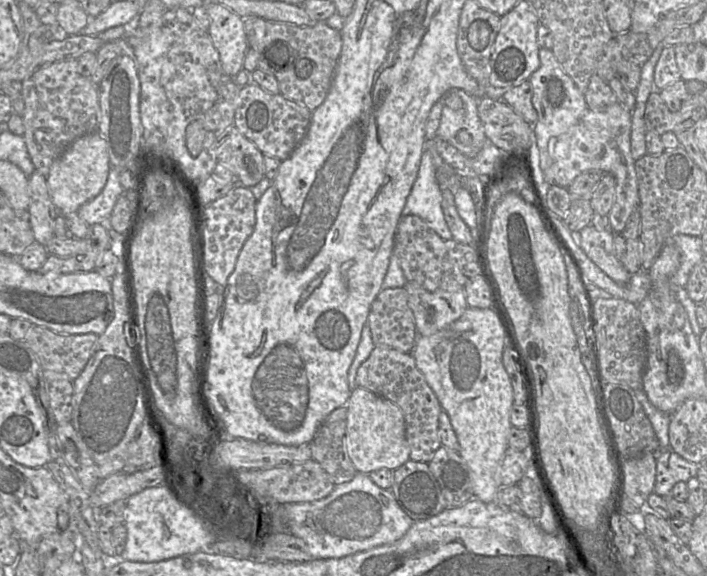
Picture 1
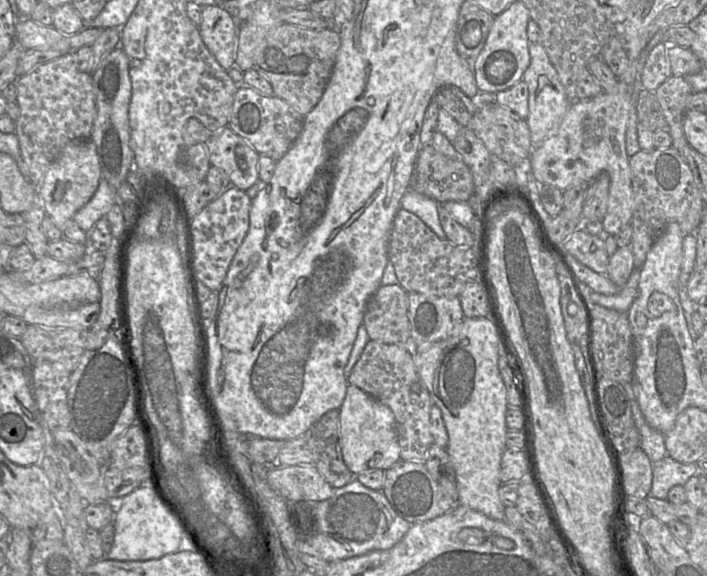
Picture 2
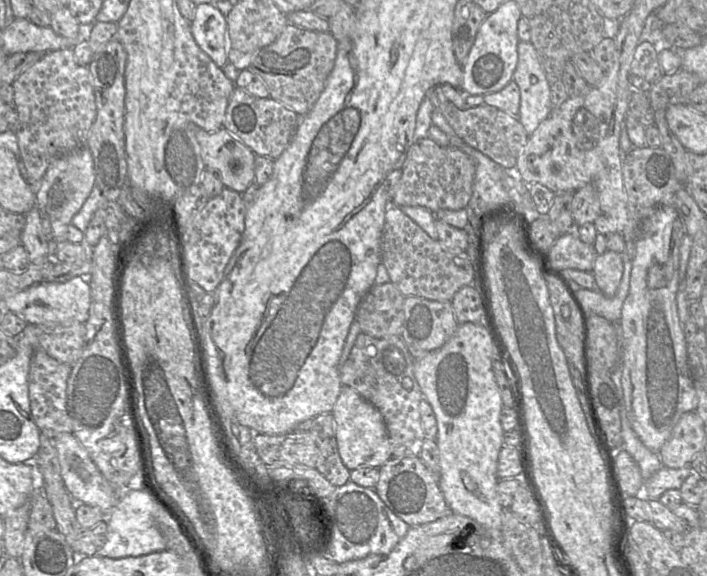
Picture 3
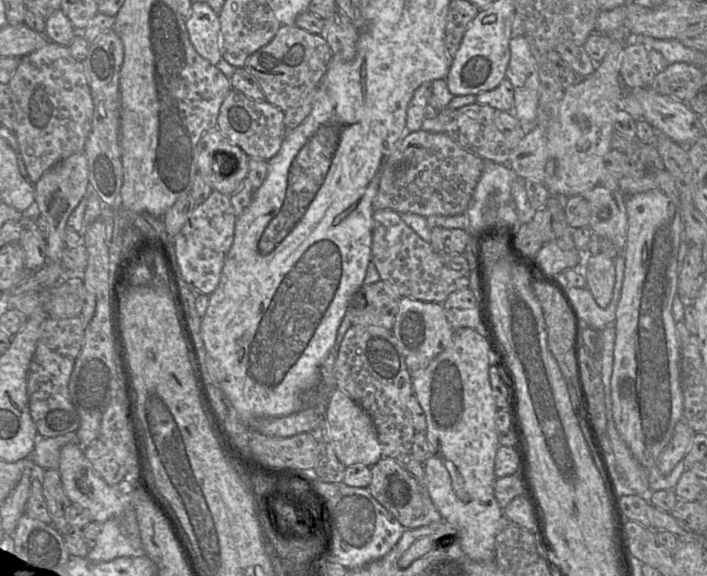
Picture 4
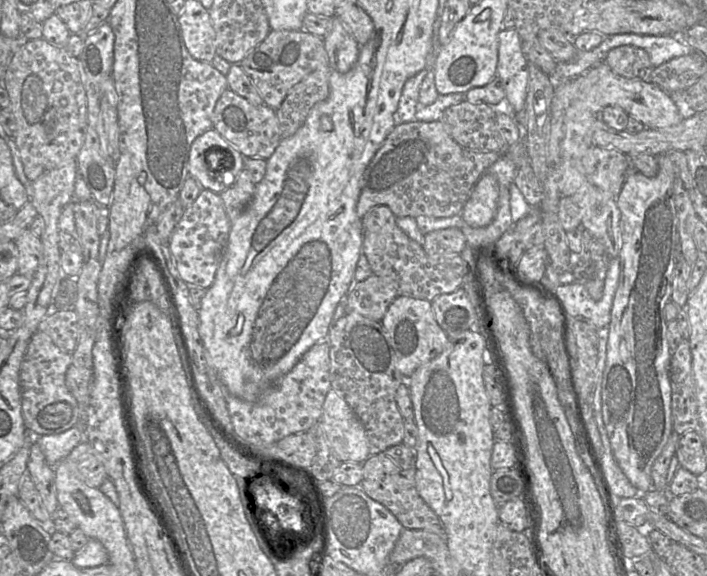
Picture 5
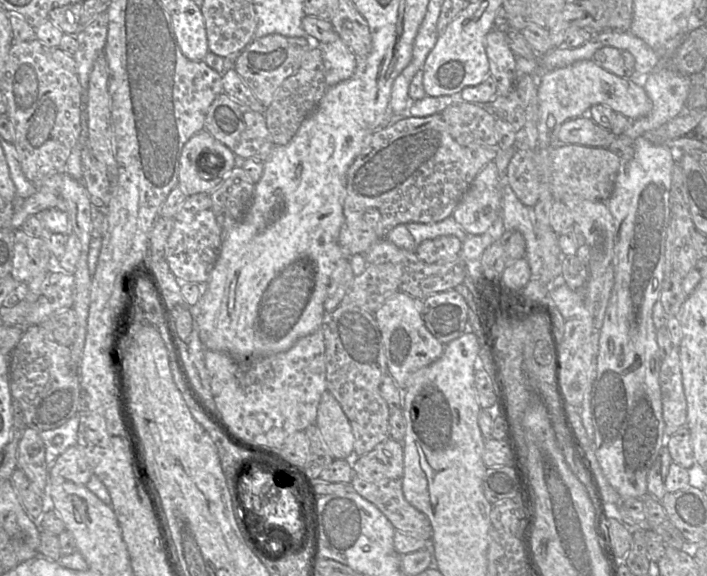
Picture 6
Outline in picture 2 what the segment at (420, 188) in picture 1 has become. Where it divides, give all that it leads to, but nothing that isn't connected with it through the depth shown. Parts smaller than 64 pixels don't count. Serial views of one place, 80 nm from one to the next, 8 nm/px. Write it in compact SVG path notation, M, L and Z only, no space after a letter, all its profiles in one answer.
M408 189L401 199L401 209L419 217L440 239L446 239L446 234L439 220L439 203L414 189Z

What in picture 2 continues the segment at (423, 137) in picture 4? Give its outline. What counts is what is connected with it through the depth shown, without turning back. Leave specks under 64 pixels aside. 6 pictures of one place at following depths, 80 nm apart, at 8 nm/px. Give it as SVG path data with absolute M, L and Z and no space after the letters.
M432 144L421 146L415 162L410 188L439 204L448 201L468 201L474 193L473 176L461 158L451 158L437 151Z

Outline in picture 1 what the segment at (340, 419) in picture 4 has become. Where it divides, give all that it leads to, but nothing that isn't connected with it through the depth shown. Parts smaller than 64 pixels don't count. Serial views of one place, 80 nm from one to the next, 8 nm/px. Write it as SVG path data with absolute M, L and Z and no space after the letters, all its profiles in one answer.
M357 387L351 391L347 404L346 444L348 455L358 473L369 474L380 469L394 471L410 460L405 437L405 419L393 402Z

